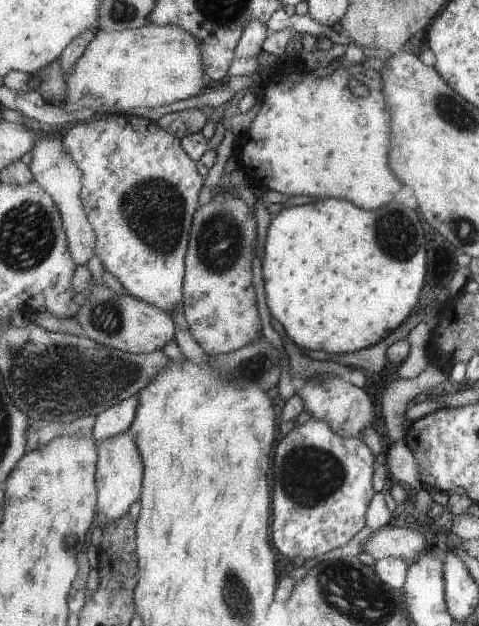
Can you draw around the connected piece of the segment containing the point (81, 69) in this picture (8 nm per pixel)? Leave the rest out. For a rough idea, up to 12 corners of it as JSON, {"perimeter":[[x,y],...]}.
{"perimeter":[[97,30],[66,108],[160,107],[205,91],[199,39]]}

